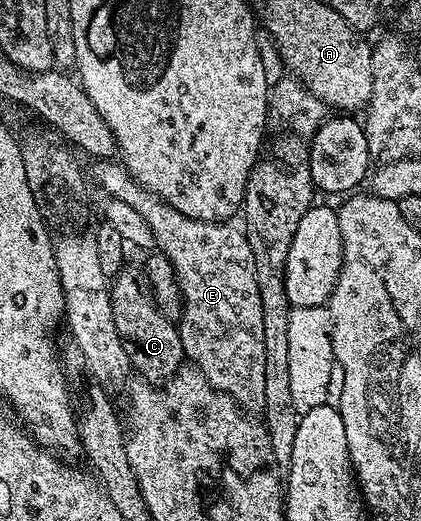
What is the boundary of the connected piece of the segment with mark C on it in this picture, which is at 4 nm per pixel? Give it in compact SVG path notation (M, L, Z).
M125 267L111 282L112 314L118 335L129 356L131 368L140 372L145 382L157 387L164 384L168 378L182 368L186 358L179 338L177 322L166 319L158 311L154 303L154 295L150 291L150 283L146 279L143 268Z

